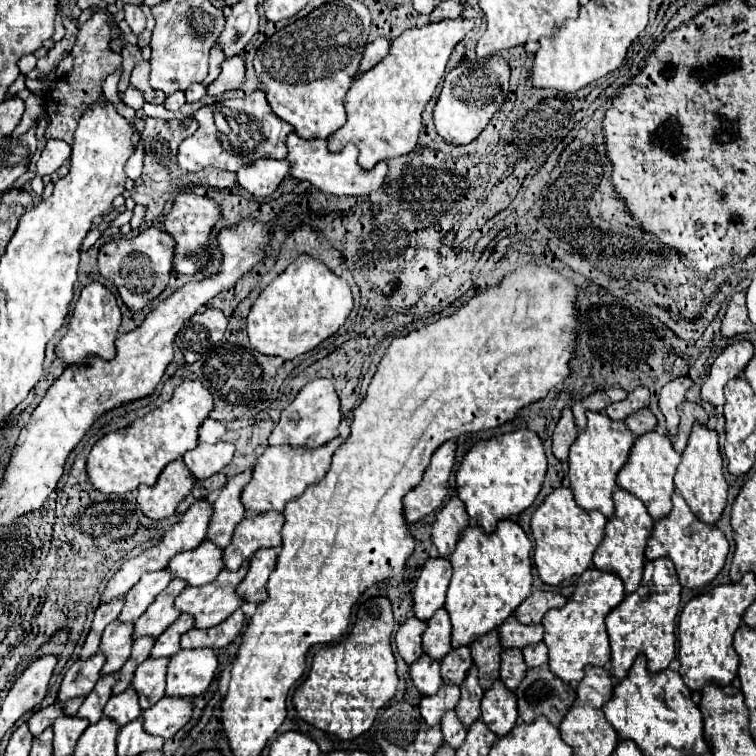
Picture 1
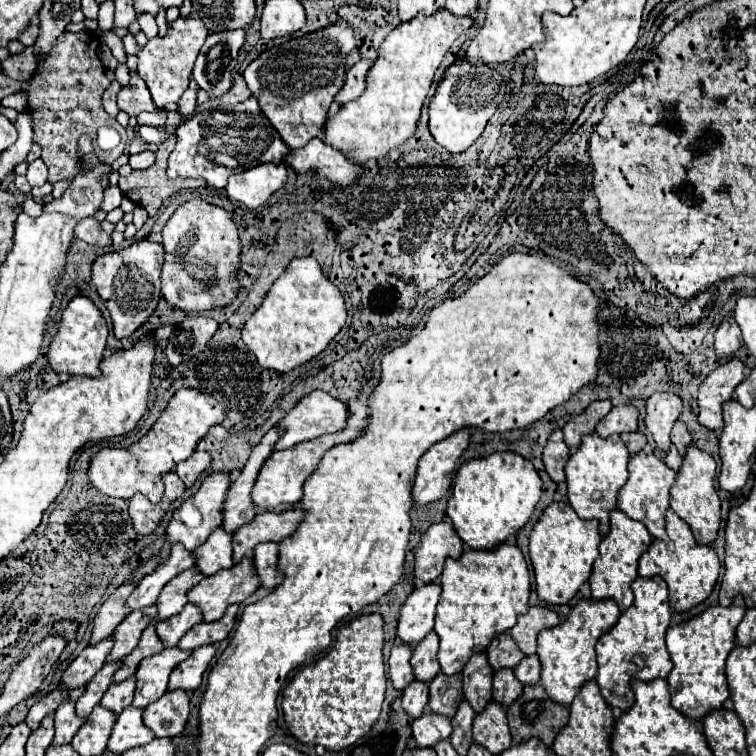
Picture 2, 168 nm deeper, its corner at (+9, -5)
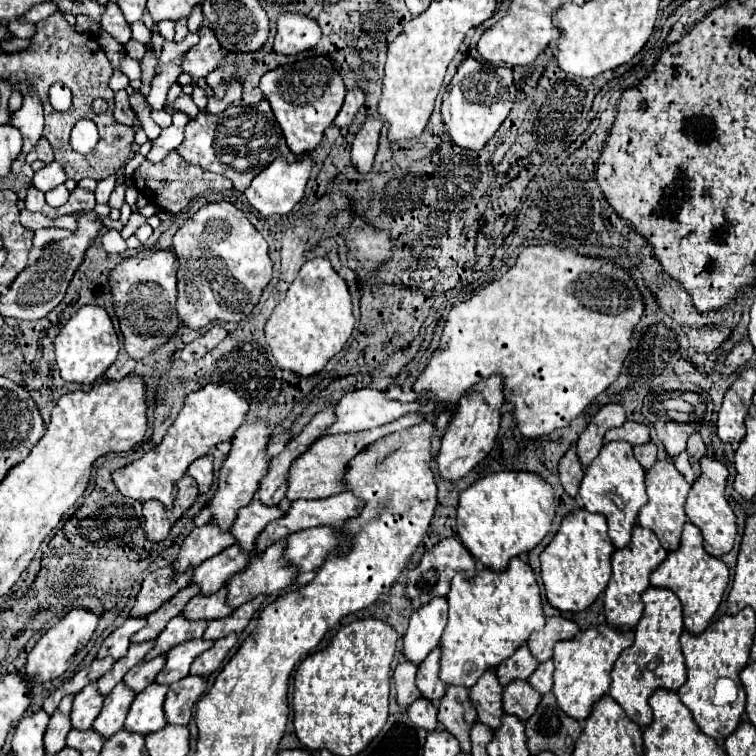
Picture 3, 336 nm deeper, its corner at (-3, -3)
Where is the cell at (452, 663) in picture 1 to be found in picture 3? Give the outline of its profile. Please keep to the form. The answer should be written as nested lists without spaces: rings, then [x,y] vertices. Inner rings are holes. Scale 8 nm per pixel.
[[[450,686],[438,706],[438,722],[458,742],[464,754],[470,754],[470,730],[476,724],[476,708],[470,702],[470,690],[462,686]]]

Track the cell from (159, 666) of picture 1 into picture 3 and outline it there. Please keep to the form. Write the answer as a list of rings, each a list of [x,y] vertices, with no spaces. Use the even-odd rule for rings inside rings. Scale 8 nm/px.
[[[188,640],[182,644],[176,644],[172,650],[166,652],[166,666],[156,676],[158,684],[172,684],[182,680],[190,672],[190,664],[196,656],[200,656],[204,650],[208,650],[214,642],[212,640]]]

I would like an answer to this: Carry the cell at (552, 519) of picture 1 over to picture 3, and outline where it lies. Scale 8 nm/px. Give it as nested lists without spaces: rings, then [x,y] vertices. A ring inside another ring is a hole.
[[[584,508],[570,512],[562,520],[552,542],[540,554],[542,582],[552,608],[560,612],[586,610],[608,586],[612,554],[614,546],[606,532],[606,518],[602,514],[592,514]]]

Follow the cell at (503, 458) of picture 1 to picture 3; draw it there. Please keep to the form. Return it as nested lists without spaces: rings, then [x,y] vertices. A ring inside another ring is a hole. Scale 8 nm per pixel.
[[[496,472],[460,494],[456,528],[458,538],[492,572],[506,570],[508,562],[530,552],[550,532],[554,518],[554,490],[532,472]]]

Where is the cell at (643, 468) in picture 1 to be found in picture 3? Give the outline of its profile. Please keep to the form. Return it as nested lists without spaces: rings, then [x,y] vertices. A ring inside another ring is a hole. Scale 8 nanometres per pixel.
[[[658,460],[656,466],[652,466],[646,472],[646,490],[648,490],[648,504],[640,508],[638,514],[638,524],[652,530],[660,544],[668,550],[674,552],[680,546],[680,534],[682,526],[686,524],[686,514],[684,514],[684,504],[686,496],[690,492],[690,484],[684,480],[684,476],[674,468],[672,462],[668,460]]]

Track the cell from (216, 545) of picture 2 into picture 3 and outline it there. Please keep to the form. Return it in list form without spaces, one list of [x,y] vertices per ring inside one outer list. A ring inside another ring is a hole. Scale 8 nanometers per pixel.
[[[254,498],[248,506],[240,508],[238,518],[236,518],[230,532],[234,534],[240,548],[250,552],[254,548],[254,544],[256,544],[256,538],[266,528],[266,524],[270,524],[272,520],[278,520],[284,514],[286,512],[280,506],[266,506],[264,502]]]

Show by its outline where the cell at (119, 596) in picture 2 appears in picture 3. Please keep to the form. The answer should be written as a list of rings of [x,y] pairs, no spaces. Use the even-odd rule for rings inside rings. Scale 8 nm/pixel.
[[[168,566],[168,568],[158,568],[150,576],[146,576],[146,580],[142,582],[142,588],[136,596],[136,604],[130,612],[130,616],[144,618],[144,616],[152,614],[154,610],[158,610],[178,590],[182,590],[190,584],[188,578],[192,578],[192,570],[194,568],[178,572],[174,566]]]

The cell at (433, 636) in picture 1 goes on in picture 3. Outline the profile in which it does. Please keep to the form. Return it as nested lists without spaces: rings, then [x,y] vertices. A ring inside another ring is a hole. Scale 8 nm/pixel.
[[[434,648],[422,664],[418,664],[416,674],[416,686],[422,692],[424,698],[438,702],[446,694],[446,684],[438,678],[438,666],[440,666],[440,648]]]

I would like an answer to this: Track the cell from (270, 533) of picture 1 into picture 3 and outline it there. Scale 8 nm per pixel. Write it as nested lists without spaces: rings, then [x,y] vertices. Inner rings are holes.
[[[342,492],[342,494],[336,494],[336,496],[330,496],[330,498],[324,498],[324,500],[296,500],[292,502],[290,510],[286,516],[270,522],[264,532],[260,534],[258,542],[256,542],[256,550],[266,550],[272,542],[276,540],[282,540],[286,538],[288,534],[294,534],[294,532],[300,532],[300,530],[306,530],[306,528],[314,528],[314,526],[342,526],[348,518],[354,518],[360,510],[364,508],[364,500],[356,498],[354,494],[350,492]]]

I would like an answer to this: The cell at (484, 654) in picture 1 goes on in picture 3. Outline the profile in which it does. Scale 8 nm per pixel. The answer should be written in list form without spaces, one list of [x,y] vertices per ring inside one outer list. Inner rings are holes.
[[[490,668],[486,670],[480,680],[476,682],[476,686],[472,688],[472,704],[478,710],[478,720],[482,724],[486,724],[490,730],[500,728],[502,722],[502,686],[496,678],[496,670]]]

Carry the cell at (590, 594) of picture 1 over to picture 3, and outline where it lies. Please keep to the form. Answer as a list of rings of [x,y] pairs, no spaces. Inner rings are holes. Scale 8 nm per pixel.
[[[608,624],[594,626],[586,632],[578,632],[576,638],[558,642],[554,646],[554,696],[558,700],[558,706],[576,720],[586,720],[592,712],[592,706],[608,694],[610,688],[610,672],[614,666],[614,660],[620,656],[622,650],[632,646],[634,632],[618,632]]]

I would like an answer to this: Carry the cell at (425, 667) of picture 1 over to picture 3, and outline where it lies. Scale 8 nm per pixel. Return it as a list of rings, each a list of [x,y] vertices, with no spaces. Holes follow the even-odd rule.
[[[420,698],[420,700],[416,700],[414,704],[410,704],[408,710],[406,710],[406,714],[408,714],[408,718],[410,718],[416,726],[424,728],[426,732],[432,732],[432,730],[438,728],[436,708],[434,708],[434,704],[432,704],[430,700],[426,700],[426,698]]]

